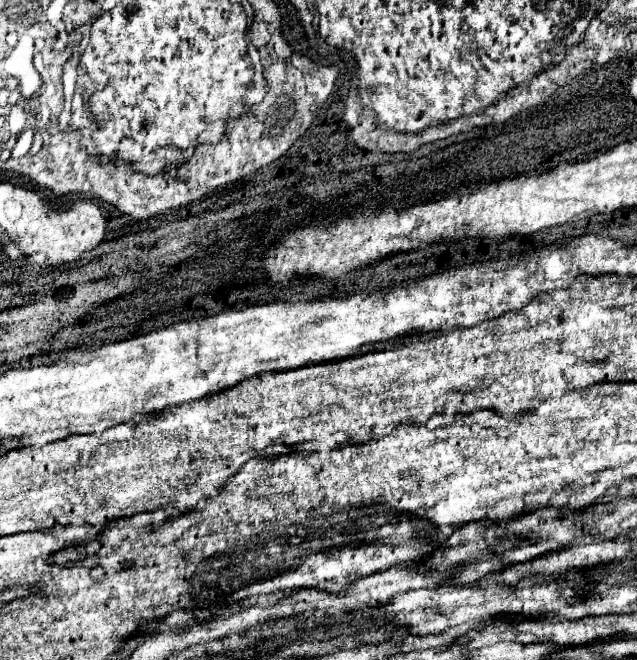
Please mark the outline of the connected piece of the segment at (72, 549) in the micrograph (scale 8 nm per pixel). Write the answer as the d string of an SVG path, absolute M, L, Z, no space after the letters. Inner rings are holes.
M92 540L90 543L76 544L76 546L68 546L62 548L60 552L52 554L50 564L64 564L64 562L74 562L74 560L81 560L87 555L95 554L99 550L99 543L97 540Z

